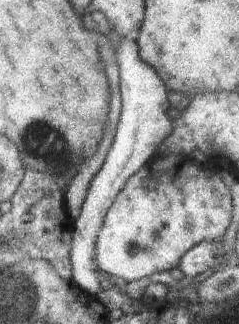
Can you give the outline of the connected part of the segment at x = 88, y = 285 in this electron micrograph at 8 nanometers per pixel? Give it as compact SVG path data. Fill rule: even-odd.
M125 37L117 43L115 49L116 60L119 63L119 85L121 85L121 117L117 123L117 131L111 143L107 156L97 175L91 179L91 185L87 192L87 197L83 202L81 213L74 221L74 232L72 233L72 243L70 251L70 262L72 269L72 280L94 298L99 293L98 273L99 267L95 263L95 245L97 245L97 235L103 225L105 214L129 177L135 175L139 169L148 162L155 159L159 145L171 135L173 123L167 111L170 104L167 101L168 89L155 69L149 67L141 57L139 57L138 44L126 40Z

